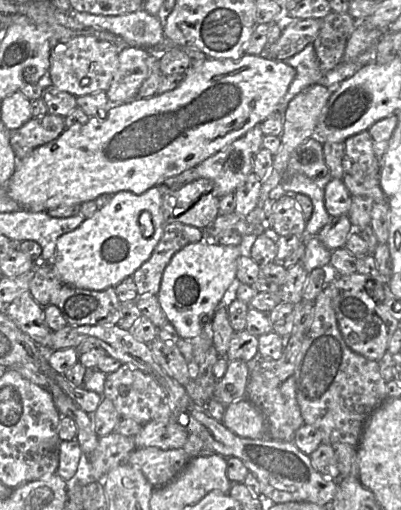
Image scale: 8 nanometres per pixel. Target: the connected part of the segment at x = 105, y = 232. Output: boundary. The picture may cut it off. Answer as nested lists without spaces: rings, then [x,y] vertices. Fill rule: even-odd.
[[[158,186],[140,195],[129,191],[115,193],[105,206],[80,226],[57,239],[53,268],[58,277],[75,288],[101,291],[132,276],[151,257],[164,234],[166,222],[162,201],[163,193]],[[147,220],[153,224],[150,237],[144,237],[142,233],[142,225]]]

